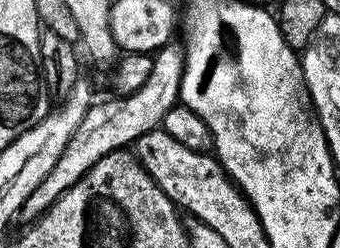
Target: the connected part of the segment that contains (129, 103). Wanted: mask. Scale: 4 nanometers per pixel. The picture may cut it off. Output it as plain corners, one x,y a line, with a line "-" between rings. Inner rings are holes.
173,40
154,53
149,78
141,88
130,95
119,96
117,100
93,103
63,148
53,170
22,204
20,219
25,219
25,222
35,221
56,202
60,195
68,193
73,183
76,183
98,159
132,145
145,132
160,127
168,111
178,101
182,74
183,48
178,41

